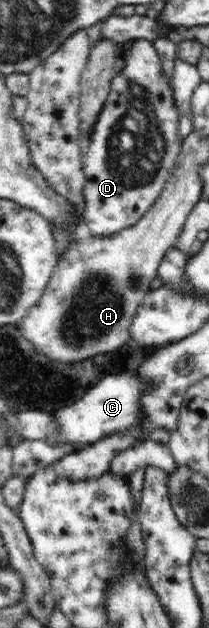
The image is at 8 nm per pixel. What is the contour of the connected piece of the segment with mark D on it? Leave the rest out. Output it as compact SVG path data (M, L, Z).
M134 39L132 43L130 49L120 54L126 65L112 78L105 107L90 129L90 137L84 143L81 157L85 175L82 219L86 221L92 236L110 236L138 223L138 219L160 197L182 147L178 139L179 111L174 101L175 91L172 82L168 84L162 75L162 64L154 44L147 39Z

